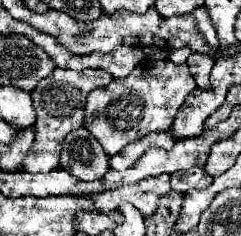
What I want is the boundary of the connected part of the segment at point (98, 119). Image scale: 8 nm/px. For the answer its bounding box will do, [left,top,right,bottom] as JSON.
[84,60,196,156]

